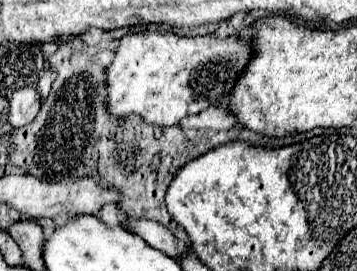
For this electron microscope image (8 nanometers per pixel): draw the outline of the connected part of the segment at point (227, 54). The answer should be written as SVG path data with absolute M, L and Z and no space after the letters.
M173 32L127 34L121 38L115 60L107 68L109 114L125 118L135 112L141 114L147 124L175 126L187 116L225 102L237 84L237 74L241 76L249 64L241 62L241 58L251 56L251 40L241 40L239 36L217 38L205 34L189 38Z

